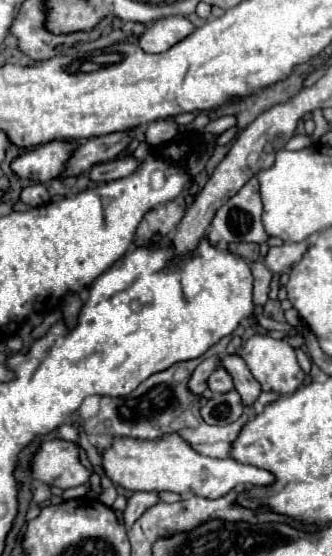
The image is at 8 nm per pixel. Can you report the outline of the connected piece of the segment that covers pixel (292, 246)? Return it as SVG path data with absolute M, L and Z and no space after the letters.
M284 243L280 247L270 247L268 255L264 257L264 265L272 273L290 273L292 265L300 261L308 243Z

